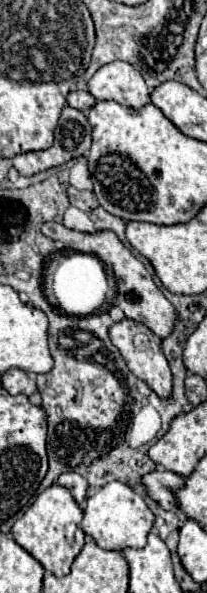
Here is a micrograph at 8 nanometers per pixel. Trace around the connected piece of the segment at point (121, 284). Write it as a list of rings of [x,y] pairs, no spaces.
[[[47,222],[41,226],[41,232],[51,238],[51,240],[61,240],[69,248],[85,254],[95,254],[99,260],[103,260],[107,266],[111,266],[113,276],[117,280],[117,300],[115,304],[125,312],[127,318],[145,324],[155,336],[167,338],[173,332],[173,326],[177,324],[177,310],[175,306],[161,294],[161,290],[155,286],[153,276],[147,272],[145,264],[139,262],[129,248],[121,244],[121,240],[113,232],[97,232],[97,234],[83,234],[65,228],[63,224],[57,222]]]

